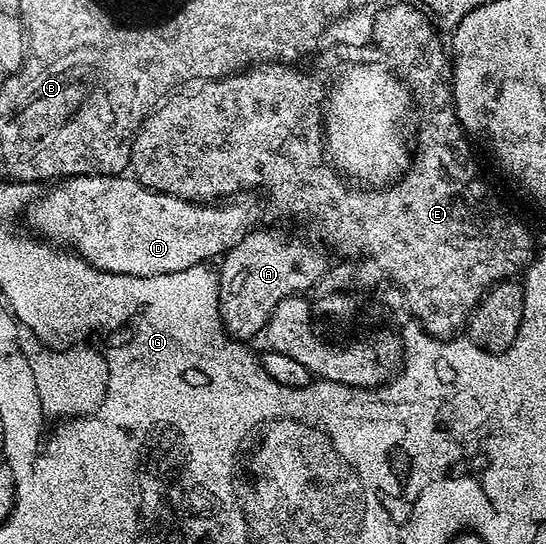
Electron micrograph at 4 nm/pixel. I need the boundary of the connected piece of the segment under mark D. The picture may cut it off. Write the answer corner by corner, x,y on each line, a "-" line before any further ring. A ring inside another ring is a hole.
123,174
72,175
53,182
49,187
52,188
41,199
33,198
27,208
33,229
41,231
36,233
53,244
71,249
85,263
100,271
125,277
151,279
162,273
178,273
205,261
212,261
208,259
215,255
216,258
223,256
225,251
238,245
238,241
242,241
250,227
248,221
252,209
244,197
236,197
231,201
191,203
188,199
152,191
137,183
135,178
125,177

